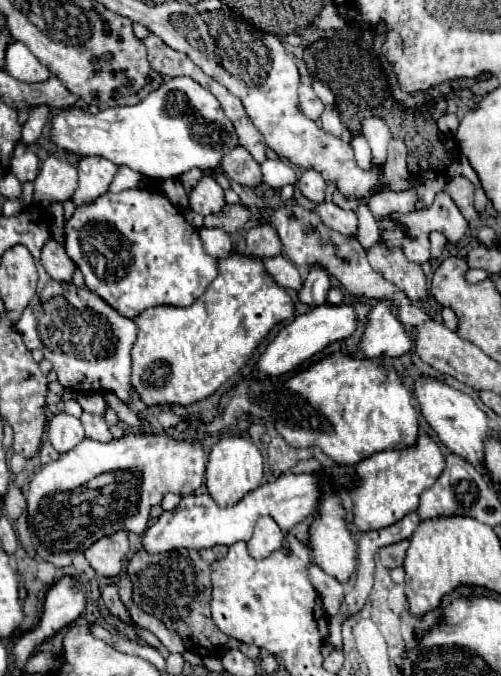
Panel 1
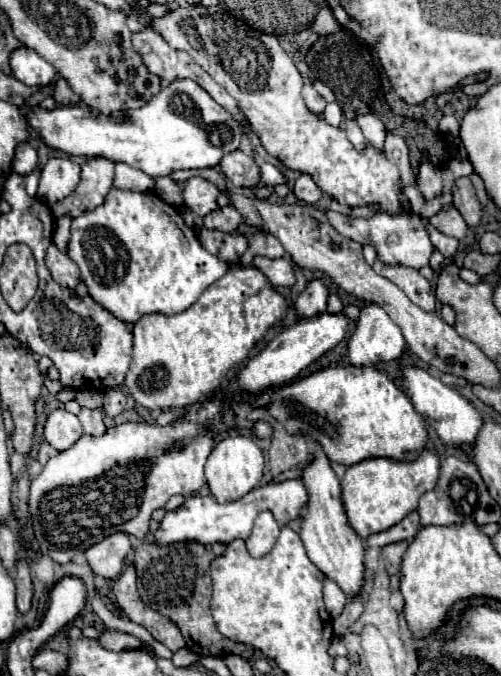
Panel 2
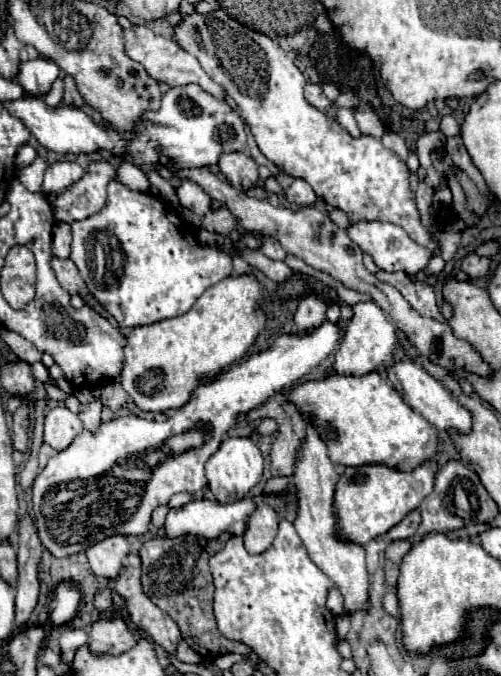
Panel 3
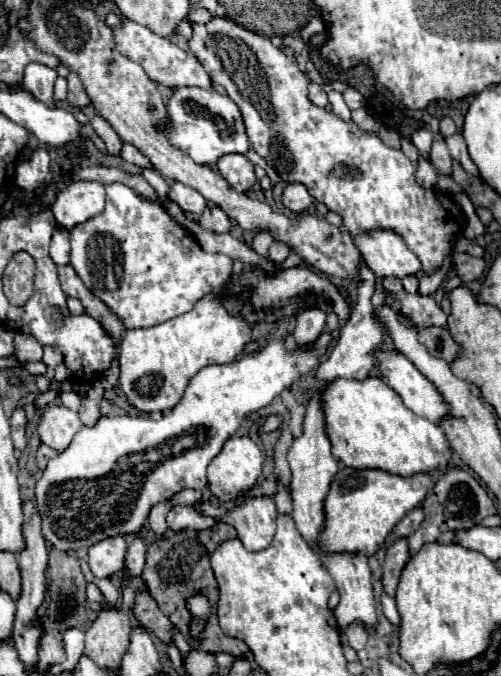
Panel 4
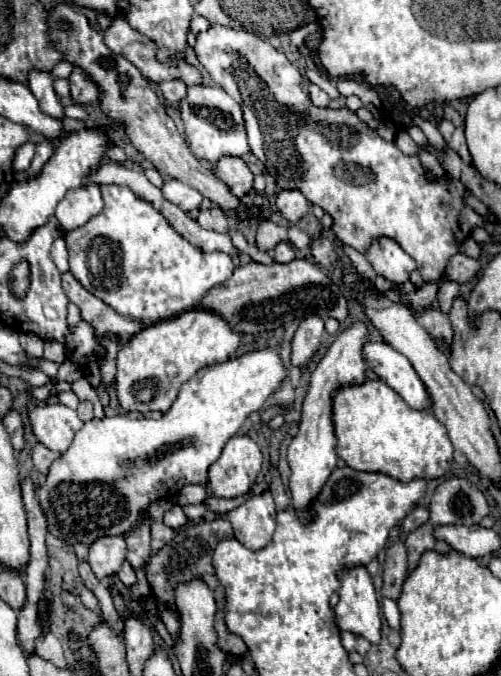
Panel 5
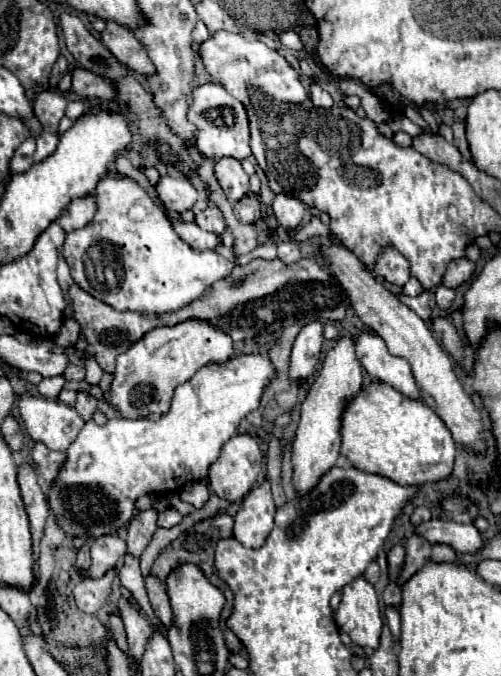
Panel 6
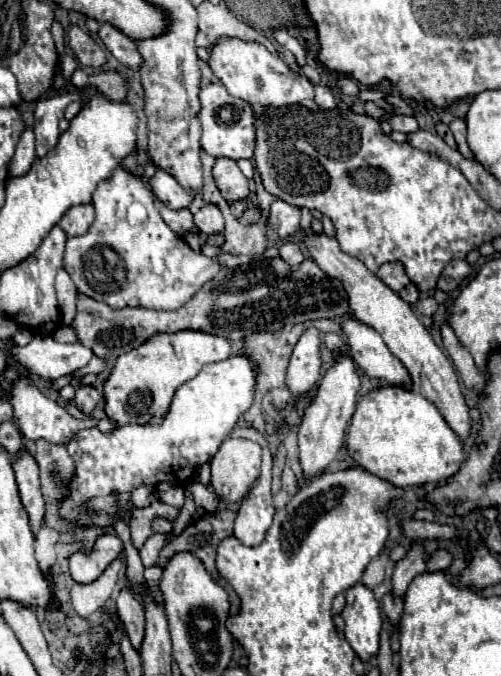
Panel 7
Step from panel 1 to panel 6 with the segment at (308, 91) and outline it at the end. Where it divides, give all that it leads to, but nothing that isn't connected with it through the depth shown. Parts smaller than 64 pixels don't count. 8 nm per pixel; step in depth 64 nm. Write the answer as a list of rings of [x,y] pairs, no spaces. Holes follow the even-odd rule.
[[[312,84],[312,86],[310,86],[310,96],[312,96],[312,102],[314,102],[316,106],[320,106],[320,108],[330,108],[330,106],[334,104],[332,96],[330,96],[326,90],[322,90],[318,84]]]

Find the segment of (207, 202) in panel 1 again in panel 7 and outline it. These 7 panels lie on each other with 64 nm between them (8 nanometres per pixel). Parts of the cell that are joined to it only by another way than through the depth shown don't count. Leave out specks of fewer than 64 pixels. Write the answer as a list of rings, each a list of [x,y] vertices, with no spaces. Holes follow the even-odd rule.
[[[158,170],[156,176],[150,180],[152,182],[152,188],[156,192],[156,196],[172,210],[182,210],[182,208],[188,208],[190,202],[194,200],[194,194],[192,190],[184,188],[182,184],[178,184],[178,180],[164,172],[164,170]]]

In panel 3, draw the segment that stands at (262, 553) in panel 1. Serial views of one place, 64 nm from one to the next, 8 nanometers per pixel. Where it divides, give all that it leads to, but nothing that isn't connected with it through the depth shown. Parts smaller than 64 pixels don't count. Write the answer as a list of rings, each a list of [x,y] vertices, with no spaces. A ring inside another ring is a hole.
[[[260,506],[248,520],[244,544],[250,554],[266,552],[278,530],[278,514],[270,506]]]

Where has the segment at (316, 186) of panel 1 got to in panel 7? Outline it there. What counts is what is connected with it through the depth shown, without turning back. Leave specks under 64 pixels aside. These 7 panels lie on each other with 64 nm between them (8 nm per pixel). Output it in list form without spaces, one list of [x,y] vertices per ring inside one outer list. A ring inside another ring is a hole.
[[[276,198],[270,206],[268,222],[278,232],[278,236],[284,240],[284,238],[292,236],[298,230],[298,226],[300,226],[300,208]]]

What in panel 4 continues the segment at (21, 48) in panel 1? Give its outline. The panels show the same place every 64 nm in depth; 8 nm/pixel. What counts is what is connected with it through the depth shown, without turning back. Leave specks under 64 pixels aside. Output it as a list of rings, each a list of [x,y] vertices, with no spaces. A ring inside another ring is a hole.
[[[28,64],[28,68],[24,70],[24,80],[22,80],[22,88],[28,90],[30,94],[34,94],[40,102],[54,106],[52,102],[52,92],[54,92],[54,80],[58,78],[58,72],[54,68],[48,68],[44,64]]]

